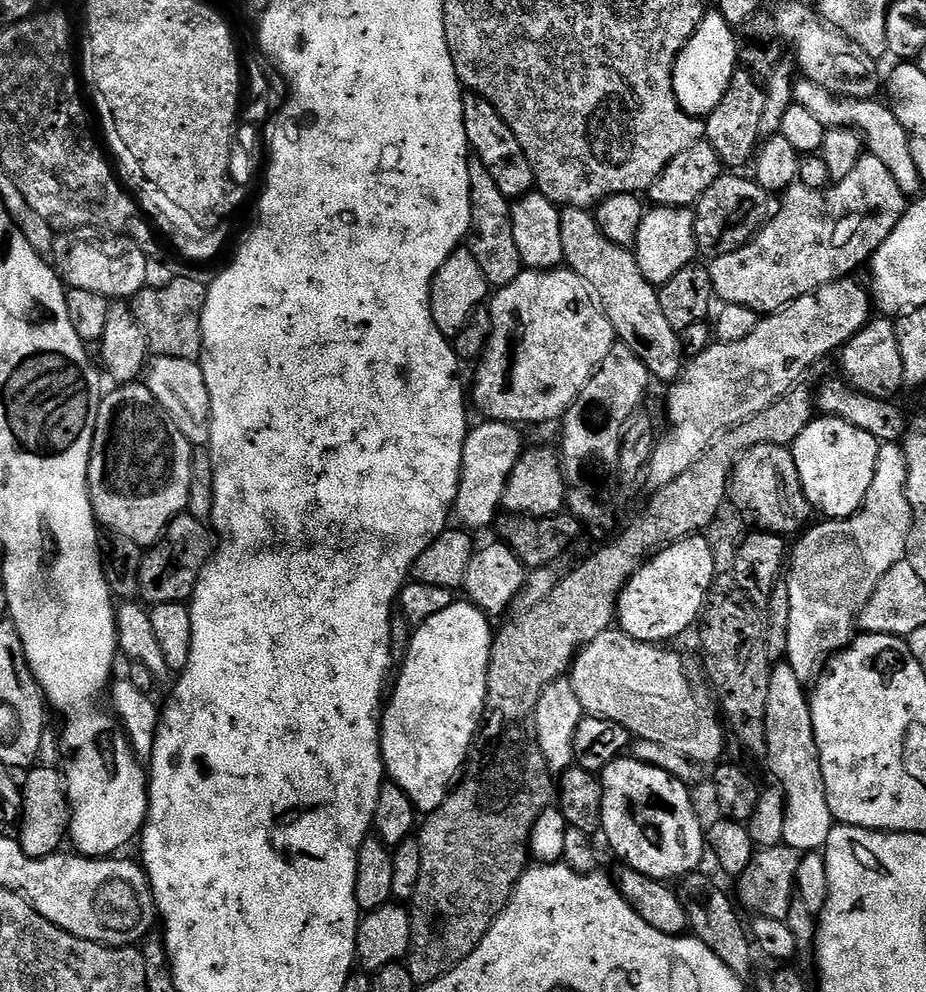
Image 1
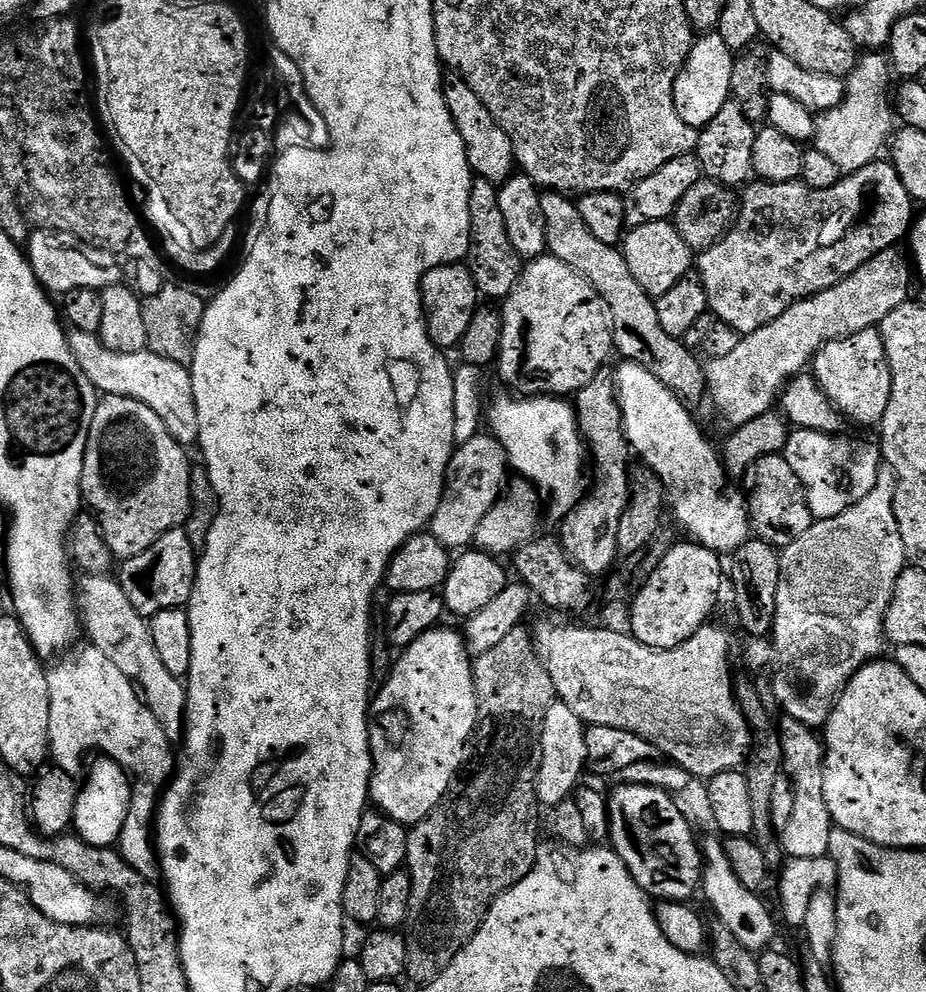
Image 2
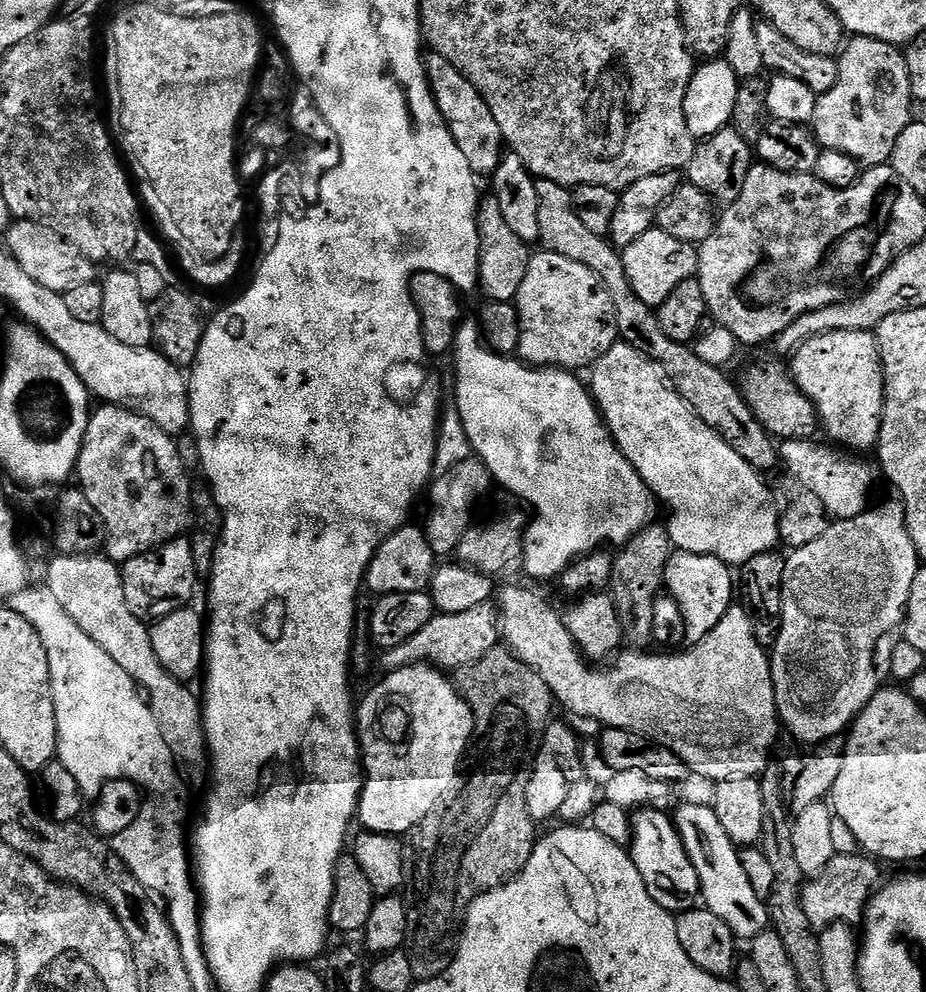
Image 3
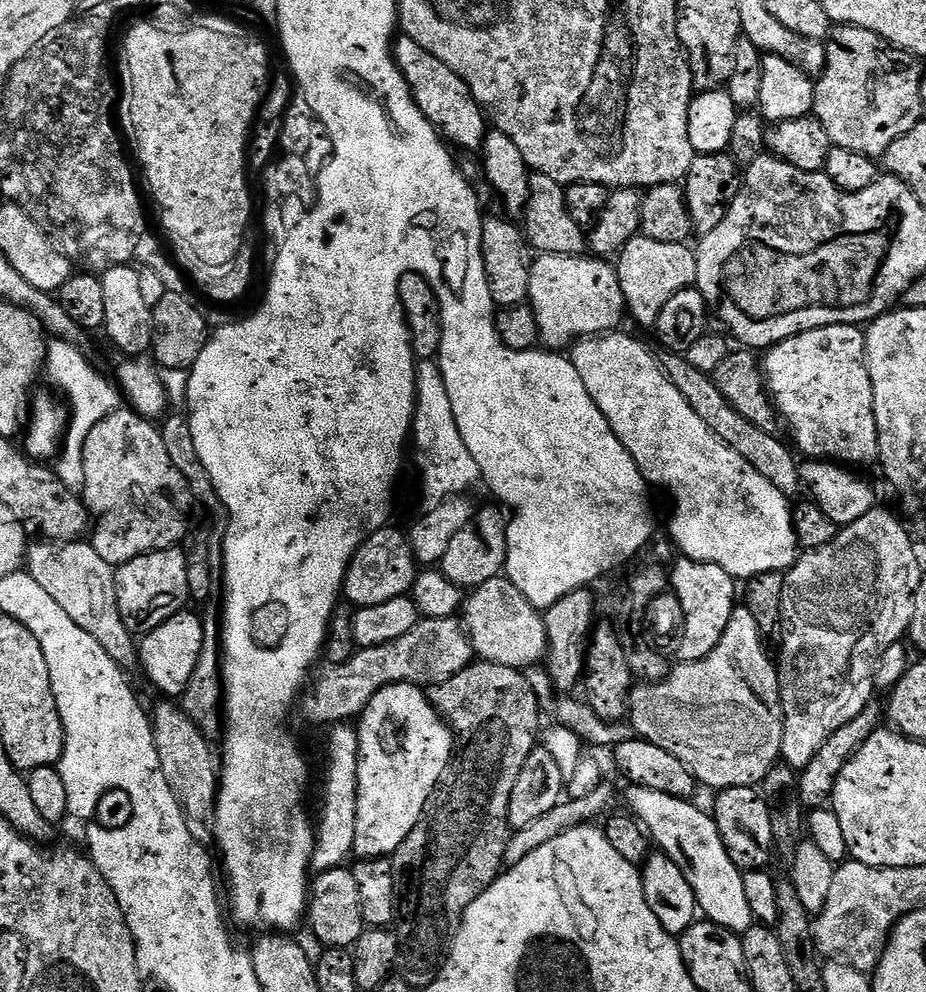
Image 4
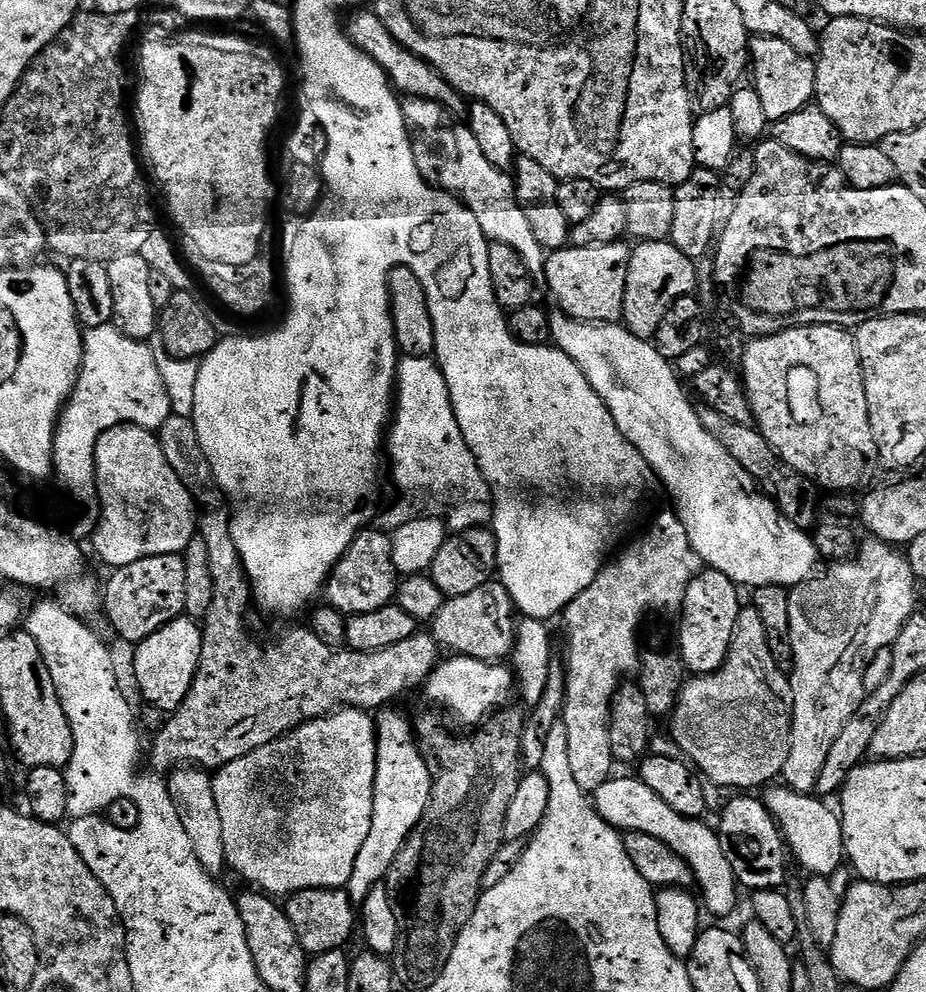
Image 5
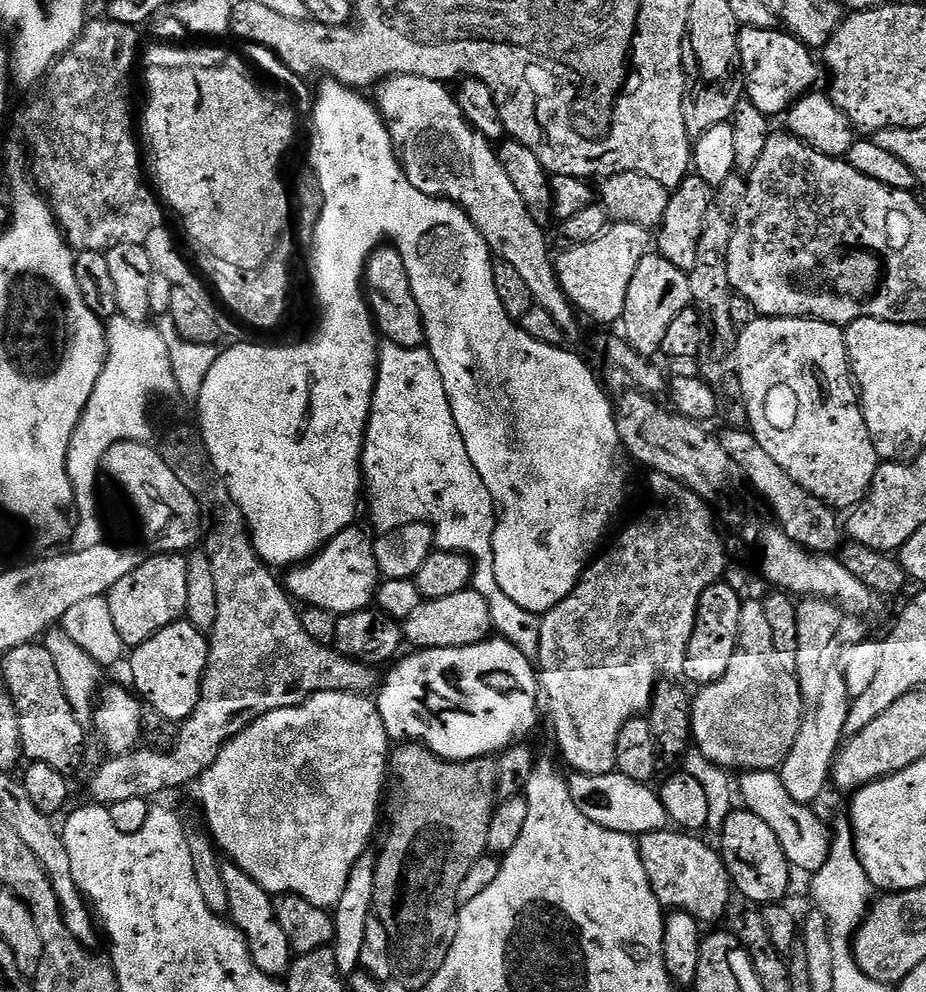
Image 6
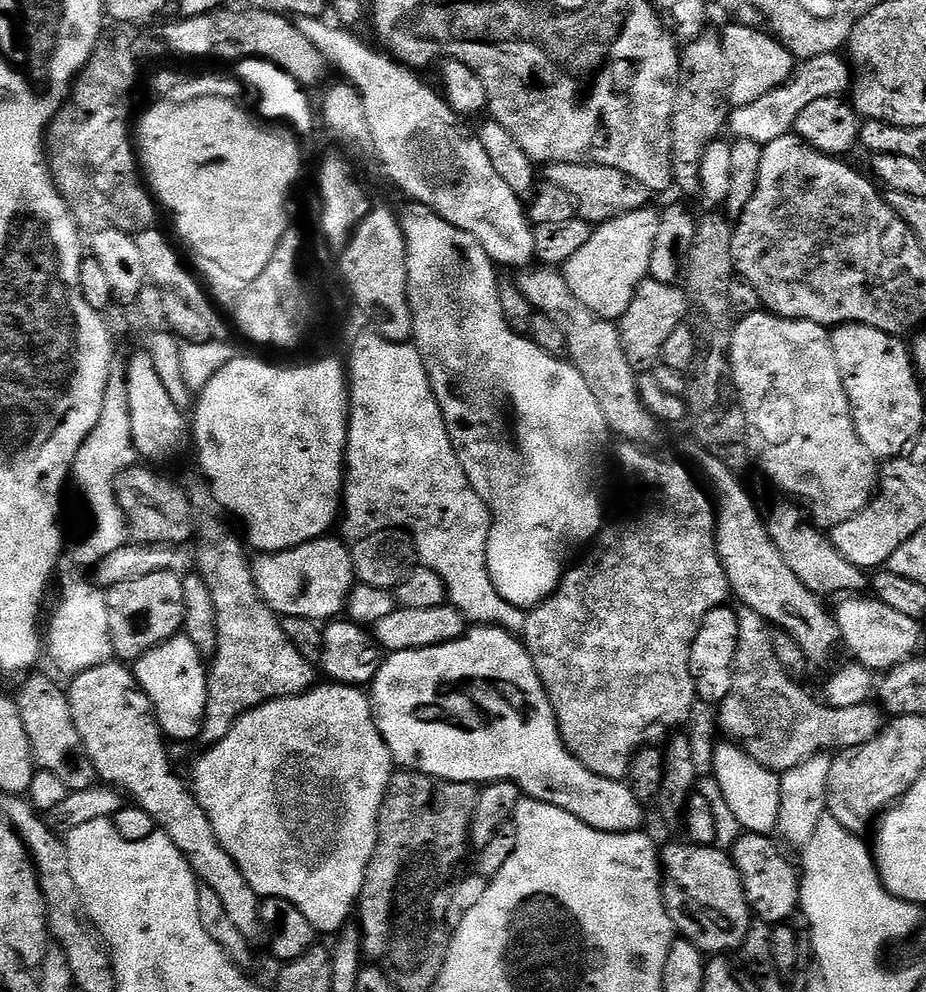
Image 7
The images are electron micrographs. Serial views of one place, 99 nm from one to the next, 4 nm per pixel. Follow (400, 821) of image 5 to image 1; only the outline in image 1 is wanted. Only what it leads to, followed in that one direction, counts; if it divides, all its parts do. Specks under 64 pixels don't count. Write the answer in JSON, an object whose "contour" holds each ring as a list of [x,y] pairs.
{"contour":[[[454,602],[450,606],[446,606],[446,610],[442,610],[442,614],[434,614],[434,618],[430,618],[425,624],[419,625],[413,631],[416,633],[413,634],[412,641],[408,644],[408,657],[405,658],[404,665],[400,668],[401,676],[396,680],[396,689],[393,692],[391,689],[390,695],[383,705],[380,717],[380,745],[384,755],[384,770],[387,779],[398,785],[408,796],[417,813],[427,814],[438,810],[438,806],[442,806],[442,802],[452,791],[458,777],[465,771],[466,765],[469,763],[470,753],[473,751],[474,741],[477,739],[478,729],[481,727],[485,714],[484,703],[488,693],[488,667],[490,666],[490,654],[492,653],[494,639],[492,624],[493,621],[481,608],[475,608],[473,604],[467,602],[461,602],[461,604]]]}

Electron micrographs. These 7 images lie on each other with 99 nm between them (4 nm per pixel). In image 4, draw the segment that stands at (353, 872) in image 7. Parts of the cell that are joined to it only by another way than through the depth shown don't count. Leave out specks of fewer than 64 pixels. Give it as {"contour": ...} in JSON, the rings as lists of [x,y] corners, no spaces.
{"contour":[[[336,726],[331,729],[332,737],[328,740],[328,777],[324,780],[324,805],[318,816],[318,835],[316,853],[312,856],[311,867],[317,873],[331,868],[339,868],[345,863],[347,856],[353,855],[354,836],[358,822],[358,762],[360,761],[360,743],[356,737],[356,728],[352,726]]]}

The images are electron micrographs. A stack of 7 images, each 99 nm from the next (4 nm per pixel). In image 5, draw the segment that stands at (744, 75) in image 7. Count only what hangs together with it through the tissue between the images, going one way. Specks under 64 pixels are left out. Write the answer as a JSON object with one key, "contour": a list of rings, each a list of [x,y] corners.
{"contour":[[[752,36],[750,40],[750,76],[753,76],[754,87],[762,106],[766,109],[769,122],[786,118],[794,110],[802,110],[813,103],[816,94],[816,62],[813,57],[798,54],[796,50],[780,37]]]}

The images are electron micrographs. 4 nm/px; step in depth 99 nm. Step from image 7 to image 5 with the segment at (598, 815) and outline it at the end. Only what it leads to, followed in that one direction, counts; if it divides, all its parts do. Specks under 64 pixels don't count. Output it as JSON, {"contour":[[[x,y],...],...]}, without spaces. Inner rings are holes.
{"contour":[[[457,655],[448,659],[452,660],[444,658],[437,663],[422,688],[422,692],[425,692],[434,703],[441,704],[436,706],[445,713],[448,711],[450,715],[457,716],[462,723],[476,726],[511,701],[508,699],[514,696],[514,672],[507,663],[475,660],[469,656]],[[609,778],[594,794],[596,813],[617,830],[654,834],[654,838],[666,842],[666,846],[670,846],[670,850],[690,866],[695,887],[700,887],[698,896],[703,907],[707,911],[709,908],[716,916],[730,915],[736,908],[738,883],[730,859],[723,852],[723,842],[717,829],[713,825],[711,828],[703,824],[703,819],[683,816],[670,810],[670,806],[666,806],[666,802],[638,778],[616,779]]]}

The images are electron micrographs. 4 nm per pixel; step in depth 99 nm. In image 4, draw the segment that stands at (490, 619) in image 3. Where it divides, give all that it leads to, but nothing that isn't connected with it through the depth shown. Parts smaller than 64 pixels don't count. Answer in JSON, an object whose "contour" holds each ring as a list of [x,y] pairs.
{"contour":[[[421,618],[414,630],[410,630],[410,634],[402,634],[402,638],[394,638],[394,642],[386,642],[373,648],[360,648],[341,664],[325,663],[324,669],[321,667],[315,673],[310,687],[303,693],[304,716],[312,724],[340,726],[345,722],[355,721],[370,698],[374,698],[374,694],[378,694],[378,690],[386,686],[435,686],[446,682],[446,678],[454,678],[454,674],[467,668],[473,660],[472,641],[462,631],[459,619]]]}

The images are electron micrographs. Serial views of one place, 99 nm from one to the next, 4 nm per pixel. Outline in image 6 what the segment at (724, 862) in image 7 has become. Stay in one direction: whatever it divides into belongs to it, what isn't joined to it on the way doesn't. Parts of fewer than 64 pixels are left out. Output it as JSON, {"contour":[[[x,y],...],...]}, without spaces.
{"contour":[[[668,826],[657,832],[644,832],[638,838],[640,857],[661,908],[690,914],[704,926],[716,926],[728,912],[734,887],[721,853],[700,839],[704,838]]]}

